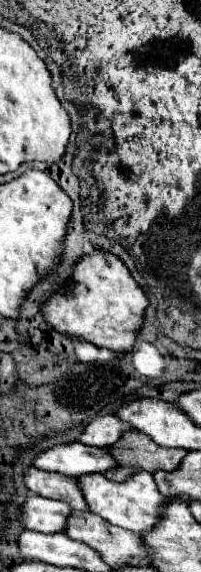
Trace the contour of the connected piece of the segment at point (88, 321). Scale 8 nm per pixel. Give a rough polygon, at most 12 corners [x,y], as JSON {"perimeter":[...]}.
{"perimeter":[[95,249],[71,295],[41,309],[59,333],[129,353],[147,295],[125,263]]}

